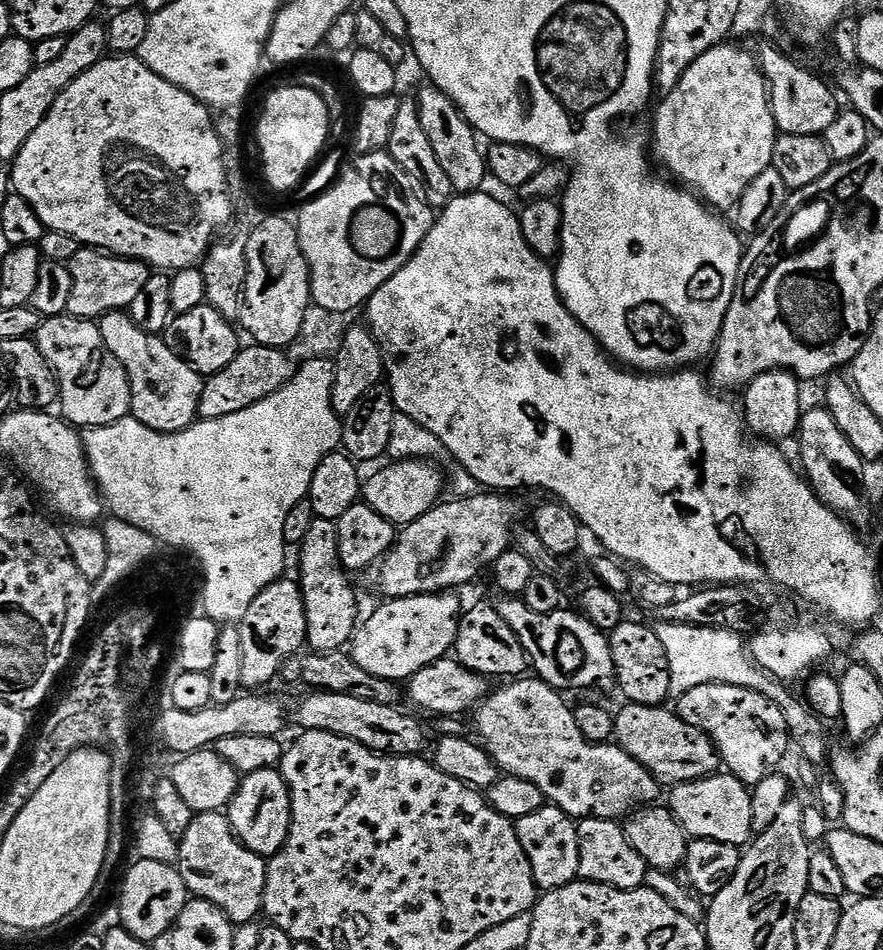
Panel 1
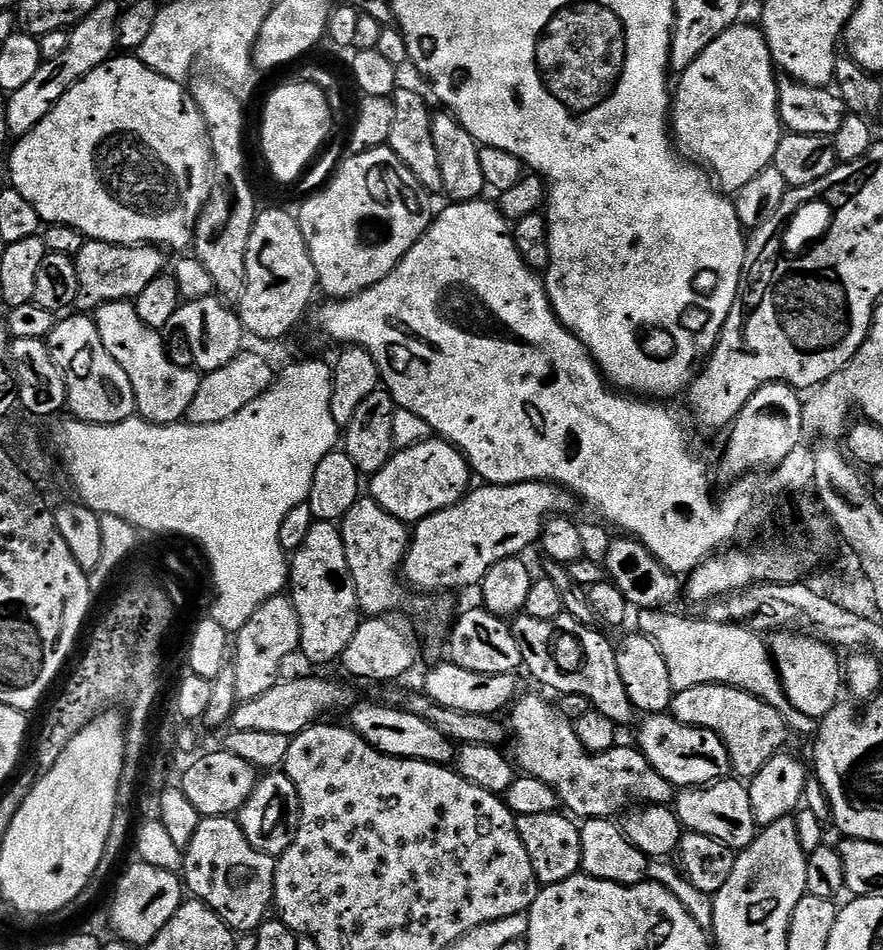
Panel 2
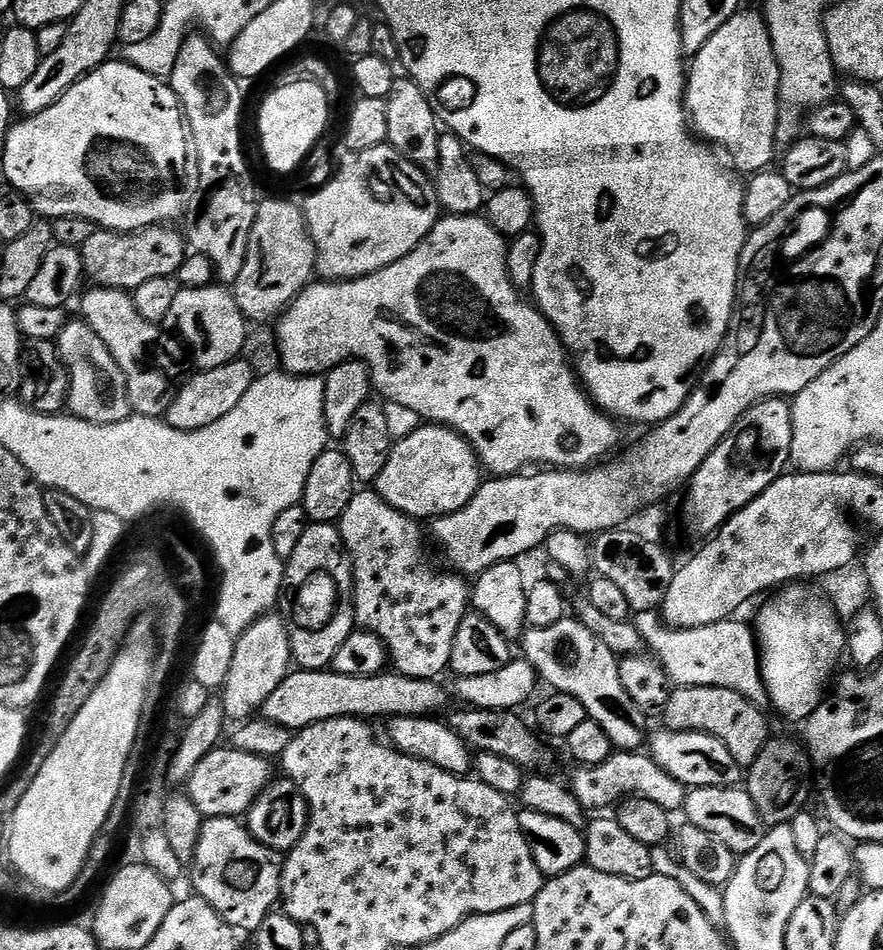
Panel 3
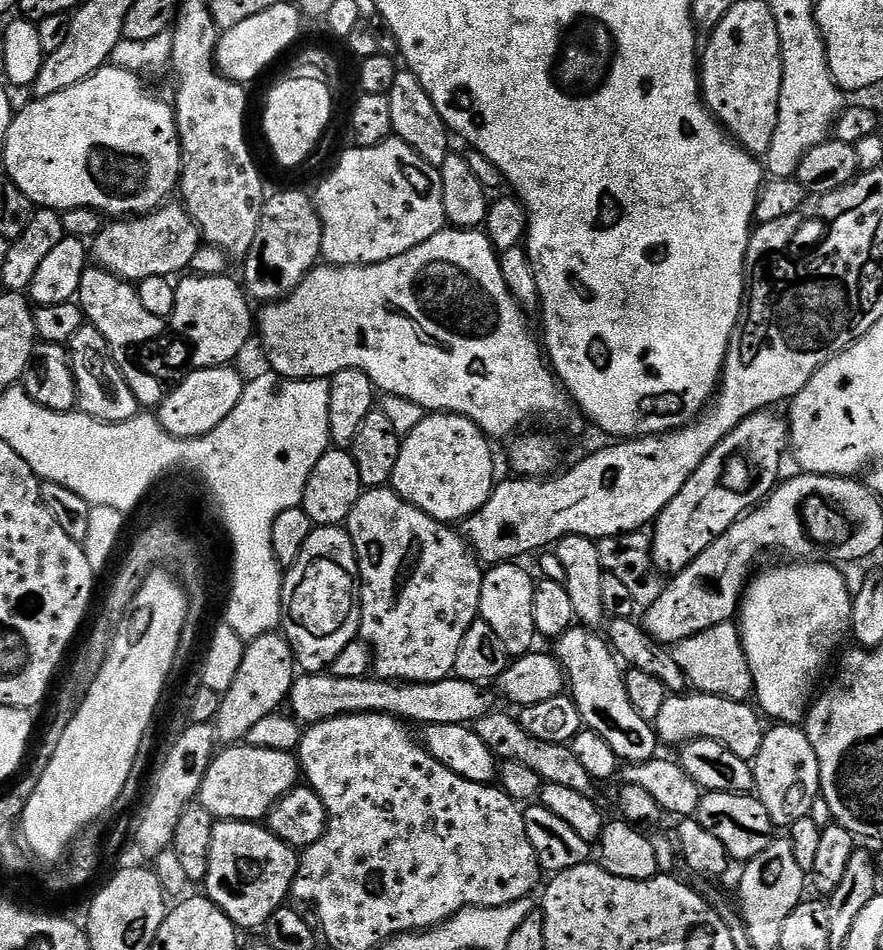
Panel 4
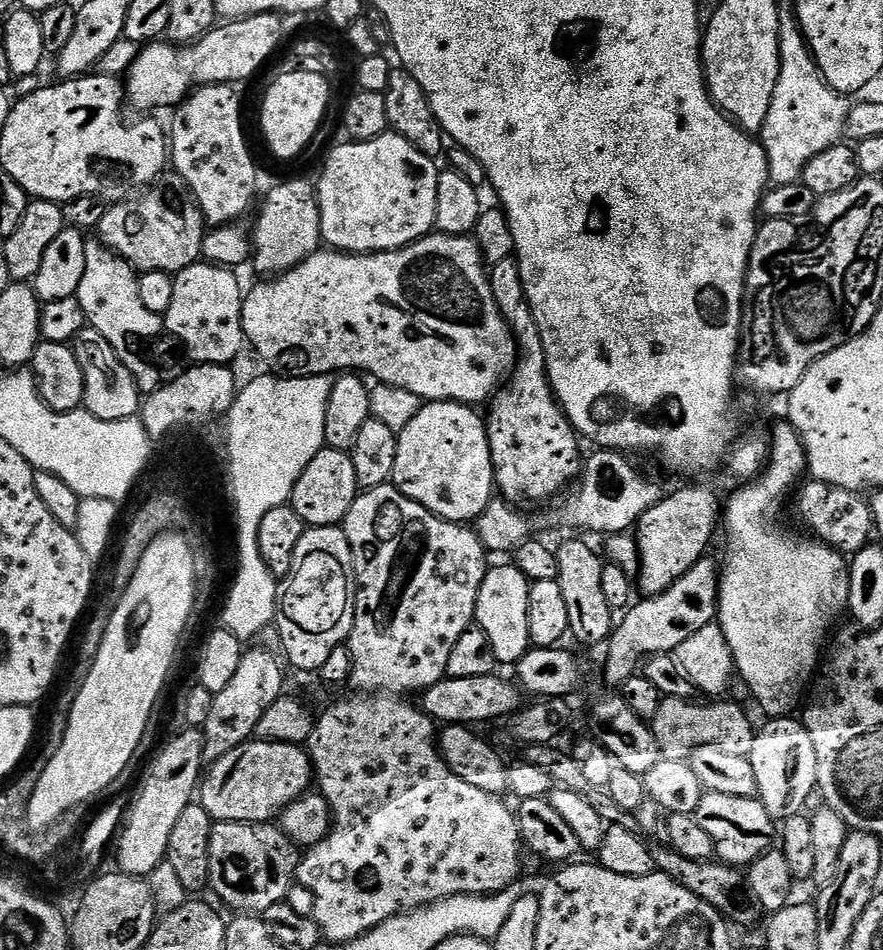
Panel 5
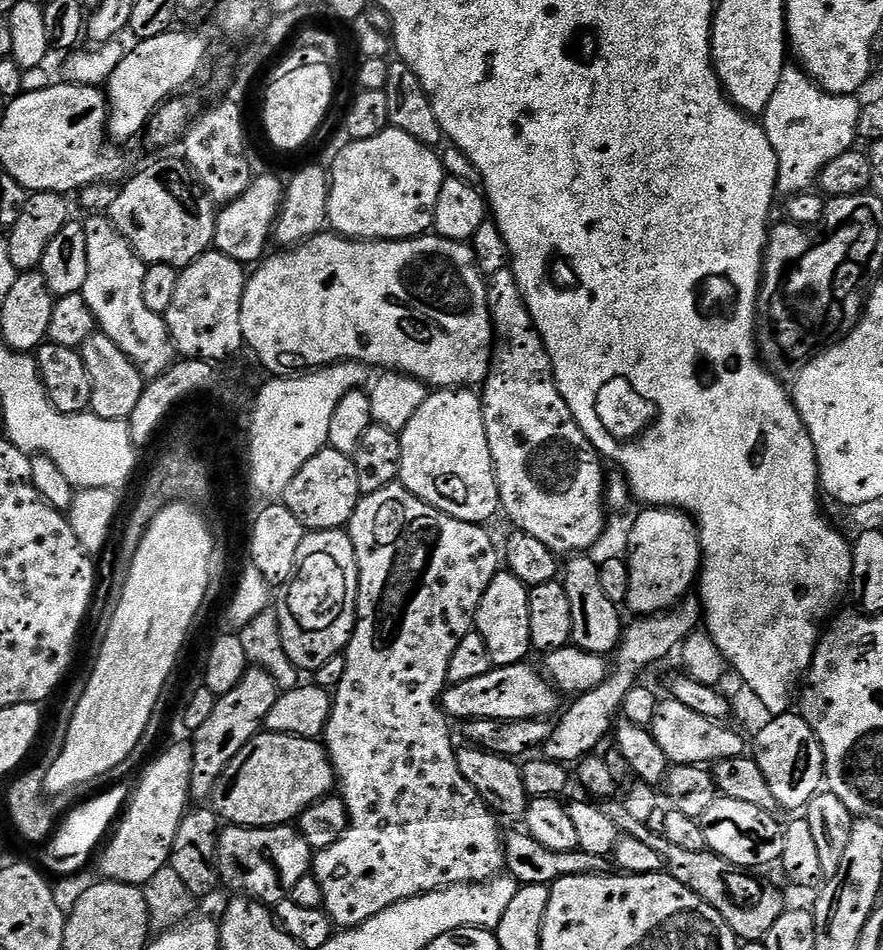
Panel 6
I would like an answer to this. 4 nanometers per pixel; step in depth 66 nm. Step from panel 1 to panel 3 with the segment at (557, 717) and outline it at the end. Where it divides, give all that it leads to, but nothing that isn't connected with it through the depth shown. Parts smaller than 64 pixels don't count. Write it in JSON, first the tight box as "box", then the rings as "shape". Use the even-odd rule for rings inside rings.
{"box":[570,750,689,814],"shape":[[[616,750],[613,751],[610,758],[606,758],[606,762],[602,762],[598,766],[593,768],[580,766],[575,770],[577,772],[573,774],[572,780],[570,779],[570,787],[585,810],[608,807],[611,809],[613,806],[637,796],[646,798],[650,802],[658,802],[658,806],[662,806],[662,810],[676,814],[683,809],[689,793],[689,789],[685,788],[682,782],[678,782],[678,778],[674,778],[666,770],[662,770],[662,766],[658,766],[658,762],[654,762],[651,755],[645,754],[643,751],[621,752]]]}

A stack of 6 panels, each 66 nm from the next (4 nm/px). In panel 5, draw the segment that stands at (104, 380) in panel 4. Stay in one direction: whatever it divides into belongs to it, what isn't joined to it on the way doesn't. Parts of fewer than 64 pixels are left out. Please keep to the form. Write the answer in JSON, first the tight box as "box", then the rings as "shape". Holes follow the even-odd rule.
{"box":[74,326,142,420],"shape":[[[90,326],[84,327],[74,341],[76,357],[82,366],[82,378],[86,382],[84,408],[99,420],[130,420],[141,411],[142,393],[136,380],[126,370],[126,366],[118,358],[114,346],[98,334]]]}

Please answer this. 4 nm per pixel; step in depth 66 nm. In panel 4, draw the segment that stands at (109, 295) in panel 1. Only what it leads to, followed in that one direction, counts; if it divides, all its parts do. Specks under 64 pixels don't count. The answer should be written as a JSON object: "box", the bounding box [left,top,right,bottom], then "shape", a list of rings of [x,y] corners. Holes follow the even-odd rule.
{"box":[94,202,202,282],"shape":[[[169,202],[144,216],[116,218],[105,223],[94,237],[95,263],[129,282],[139,282],[155,276],[172,278],[175,272],[183,273],[191,269],[192,259],[200,248],[202,237],[199,228],[188,215],[188,209],[176,204]]]}

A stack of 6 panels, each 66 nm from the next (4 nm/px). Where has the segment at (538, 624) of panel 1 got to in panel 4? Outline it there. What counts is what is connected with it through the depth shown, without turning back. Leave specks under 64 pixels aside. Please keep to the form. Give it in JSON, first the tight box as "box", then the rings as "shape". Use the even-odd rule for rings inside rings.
{"box":[554,626,657,764],"shape":[[[573,626],[555,637],[554,655],[564,668],[566,684],[580,711],[583,727],[589,732],[602,734],[621,762],[644,764],[657,755],[656,729],[638,714],[638,710],[634,710],[630,694],[626,694],[624,672],[617,657],[608,640],[603,635],[596,635],[600,634],[583,626]]]}

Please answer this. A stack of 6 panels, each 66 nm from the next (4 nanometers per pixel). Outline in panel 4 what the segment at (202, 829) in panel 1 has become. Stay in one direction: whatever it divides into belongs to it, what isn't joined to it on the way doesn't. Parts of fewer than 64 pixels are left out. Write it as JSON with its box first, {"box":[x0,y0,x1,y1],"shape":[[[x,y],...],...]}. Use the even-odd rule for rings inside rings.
{"box":[202,820,297,930],"shape":[[[222,820],[213,823],[212,826],[210,864],[206,870],[206,878],[202,888],[208,899],[212,900],[231,918],[237,929],[256,928],[256,930],[260,930],[270,918],[270,914],[274,914],[274,910],[285,907],[296,877],[297,863],[297,849],[282,842],[263,823],[246,820]]]}

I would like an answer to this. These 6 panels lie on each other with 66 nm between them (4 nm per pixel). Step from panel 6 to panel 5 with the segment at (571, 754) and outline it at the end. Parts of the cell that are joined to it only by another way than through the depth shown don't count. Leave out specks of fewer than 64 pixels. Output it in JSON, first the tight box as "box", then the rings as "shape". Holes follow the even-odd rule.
{"box":[604,558,720,686],"shape":[[[705,558],[667,591],[637,599],[619,617],[606,641],[608,661],[604,664],[605,678],[616,686],[622,686],[630,677],[637,675],[645,658],[675,653],[688,638],[714,623],[720,610],[720,575],[717,561],[715,564],[711,558]]]}

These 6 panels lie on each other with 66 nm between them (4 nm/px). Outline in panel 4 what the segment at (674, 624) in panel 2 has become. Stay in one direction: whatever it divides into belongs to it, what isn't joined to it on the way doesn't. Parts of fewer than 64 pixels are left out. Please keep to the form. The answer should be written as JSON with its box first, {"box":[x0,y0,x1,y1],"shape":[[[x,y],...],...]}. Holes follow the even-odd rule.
{"box":[673,622,755,701],"shape":[[[732,622],[719,624],[675,645],[673,656],[678,662],[687,683],[697,691],[728,697],[732,701],[749,701],[755,693],[753,675],[746,662],[739,627]]]}

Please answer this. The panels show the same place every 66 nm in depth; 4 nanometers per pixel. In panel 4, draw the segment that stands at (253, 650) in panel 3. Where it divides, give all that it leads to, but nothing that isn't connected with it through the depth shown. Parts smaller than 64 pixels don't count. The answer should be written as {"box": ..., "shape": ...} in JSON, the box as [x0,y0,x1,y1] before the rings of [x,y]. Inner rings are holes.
{"box":[214,631,298,746],"shape":[[[279,631],[267,632],[264,636],[247,641],[242,666],[238,666],[238,675],[234,677],[230,690],[223,692],[220,698],[220,709],[214,721],[219,743],[236,746],[247,741],[254,725],[287,701],[288,692],[297,675],[298,665],[292,648]]]}

